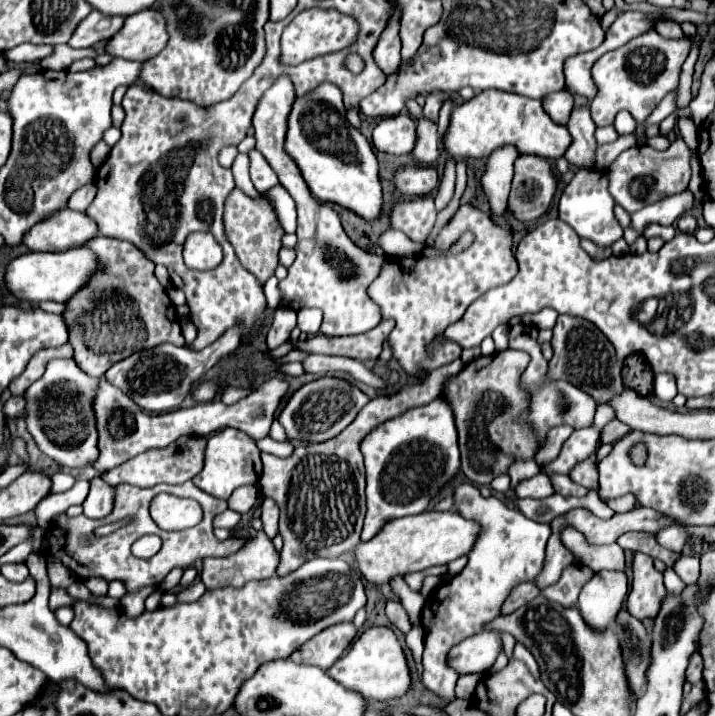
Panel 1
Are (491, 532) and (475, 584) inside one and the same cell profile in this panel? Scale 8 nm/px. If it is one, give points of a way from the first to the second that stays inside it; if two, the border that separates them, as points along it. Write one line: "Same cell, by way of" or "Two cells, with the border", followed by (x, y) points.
Same cell, by way of (481, 584)

